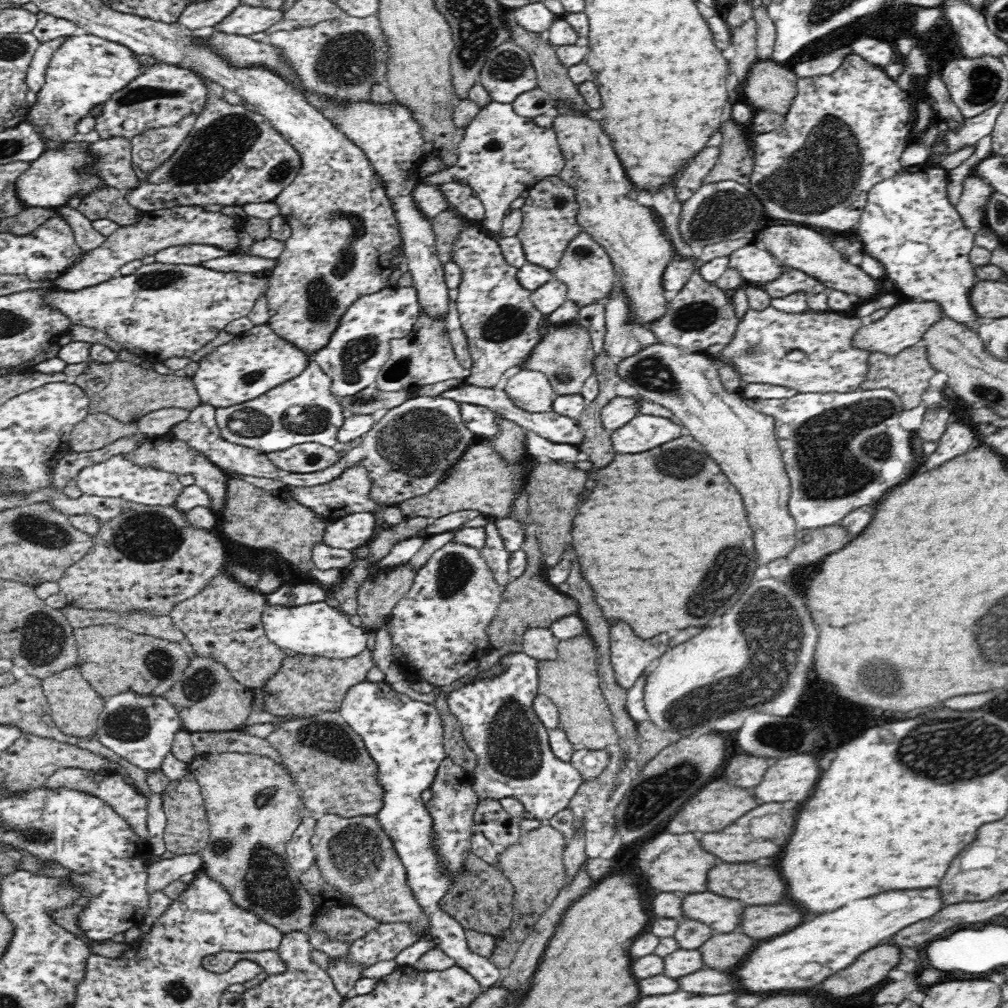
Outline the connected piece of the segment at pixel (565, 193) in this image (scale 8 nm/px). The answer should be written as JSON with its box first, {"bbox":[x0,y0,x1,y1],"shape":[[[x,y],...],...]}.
{"bbox":[517,175,583,271],"shape":[[[556,175],[542,179],[524,195],[525,203],[521,207],[523,221],[517,237],[522,243],[528,263],[550,271],[558,266],[570,240],[574,240],[574,236],[583,232],[583,228],[576,220],[579,204],[574,189]]]}

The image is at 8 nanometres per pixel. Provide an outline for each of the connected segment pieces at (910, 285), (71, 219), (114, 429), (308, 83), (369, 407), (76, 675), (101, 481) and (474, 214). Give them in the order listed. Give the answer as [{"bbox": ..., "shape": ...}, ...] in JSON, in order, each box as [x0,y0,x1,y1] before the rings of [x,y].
[{"bbox":[853,162,983,328],"shape":[[[924,162],[916,166],[903,167],[898,174],[874,184],[868,192],[866,206],[862,208],[860,220],[853,230],[853,236],[860,240],[862,252],[872,255],[882,262],[886,269],[885,277],[891,288],[906,298],[934,301],[940,306],[941,312],[965,324],[968,328],[980,325],[983,318],[976,315],[970,303],[970,288],[979,278],[974,273],[974,266],[970,262],[969,252],[974,248],[974,231],[966,228],[957,208],[948,201],[946,194],[946,178],[948,170],[936,163]]]},{"bbox":[56,204,107,252],"shape":[[[66,204],[66,206],[62,206],[56,211],[72,227],[76,244],[83,252],[98,248],[106,240],[107,236],[96,231],[92,226],[92,221],[86,218],[78,209],[72,209]]]},{"bbox":[68,413,138,452],"shape":[[[104,413],[89,414],[71,430],[68,443],[71,451],[90,452],[138,432],[137,423],[118,421]]]},{"bbox":[267,15,388,100],"shape":[[[350,15],[336,20],[325,20],[324,22],[308,26],[308,28],[294,28],[294,30],[280,30],[273,32],[267,37],[267,41],[277,48],[281,48],[283,60],[293,68],[299,84],[303,90],[315,92],[331,100],[371,100],[370,90],[374,84],[383,82],[388,68],[388,43],[386,35],[382,35],[380,21],[377,15],[366,18],[358,18]]]},{"bbox":[341,384,414,418],"shape":[[[374,384],[361,390],[355,396],[348,396],[341,400],[341,406],[345,418],[353,415],[372,414],[379,416],[386,410],[391,410],[400,404],[409,400],[414,395],[409,391],[398,392],[382,392],[379,388],[375,388]]]},{"bbox":[41,666,104,737],"shape":[[[78,666],[66,668],[52,676],[41,679],[41,687],[50,705],[53,723],[66,736],[94,737],[97,732],[97,720],[104,708],[102,699],[94,687],[83,677]]]},{"bbox":[74,455,183,506],"shape":[[[116,455],[110,460],[92,464],[74,476],[77,488],[83,494],[97,497],[114,497],[124,499],[146,506],[172,506],[182,492],[183,484],[179,482],[178,475],[149,467],[142,469],[131,460],[126,460],[121,455]]]},{"bbox":[439,182,484,220],"shape":[[[448,182],[441,184],[439,189],[447,198],[447,202],[452,203],[463,216],[472,220],[484,220],[484,205],[470,186],[465,183]]]}]

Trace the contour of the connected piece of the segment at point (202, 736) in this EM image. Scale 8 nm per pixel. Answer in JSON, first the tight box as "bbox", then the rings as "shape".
{"bbox":[190,729,286,769],"shape":[[[234,729],[229,731],[204,731],[204,732],[191,732],[190,733],[192,742],[194,743],[194,749],[196,749],[196,752],[198,755],[202,754],[208,754],[208,755],[217,755],[222,754],[225,752],[243,752],[243,753],[250,753],[260,756],[266,756],[268,759],[274,759],[276,763],[280,763],[280,765],[284,765],[284,769],[286,769],[285,763],[281,759],[280,753],[278,753],[278,750],[276,748],[273,748],[270,745],[270,742],[262,737],[257,737],[248,733],[242,733],[241,729]]]}

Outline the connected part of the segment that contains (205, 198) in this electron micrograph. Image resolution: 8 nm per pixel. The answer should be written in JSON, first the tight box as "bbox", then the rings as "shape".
{"bbox":[124,72,302,212],"shape":[[[194,72],[208,87],[208,100],[204,110],[197,115],[192,131],[176,152],[160,168],[148,172],[146,179],[140,180],[140,186],[124,192],[124,198],[130,205],[142,212],[154,212],[174,206],[242,206],[250,203],[267,203],[274,201],[283,190],[292,183],[302,168],[299,152],[290,142],[279,135],[278,130],[262,114],[252,112],[244,105],[230,104],[224,100],[223,90],[219,84]]]}

